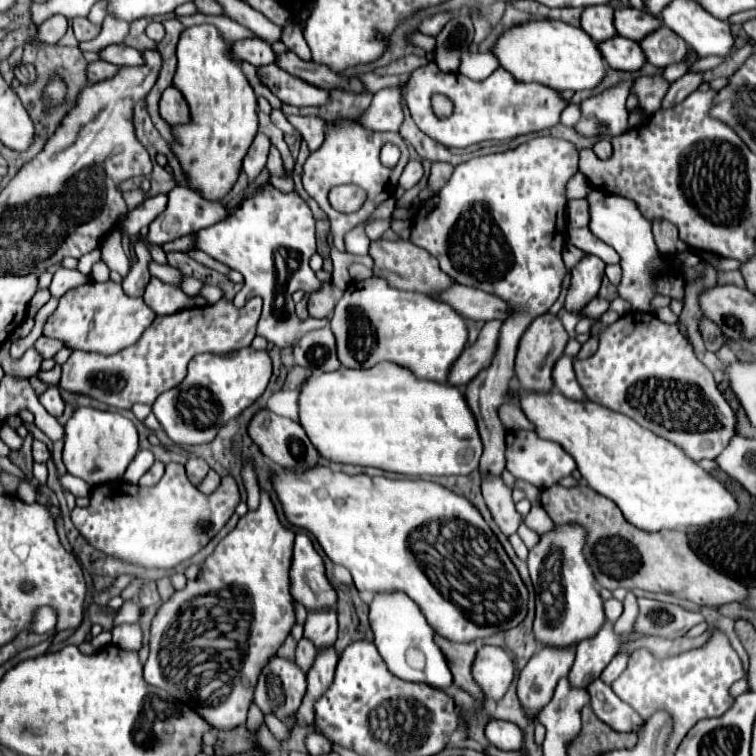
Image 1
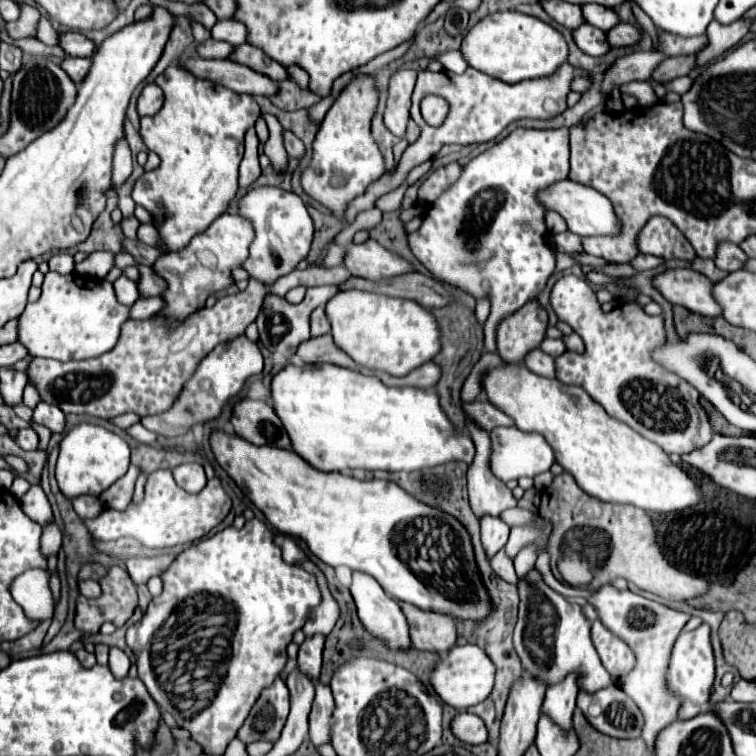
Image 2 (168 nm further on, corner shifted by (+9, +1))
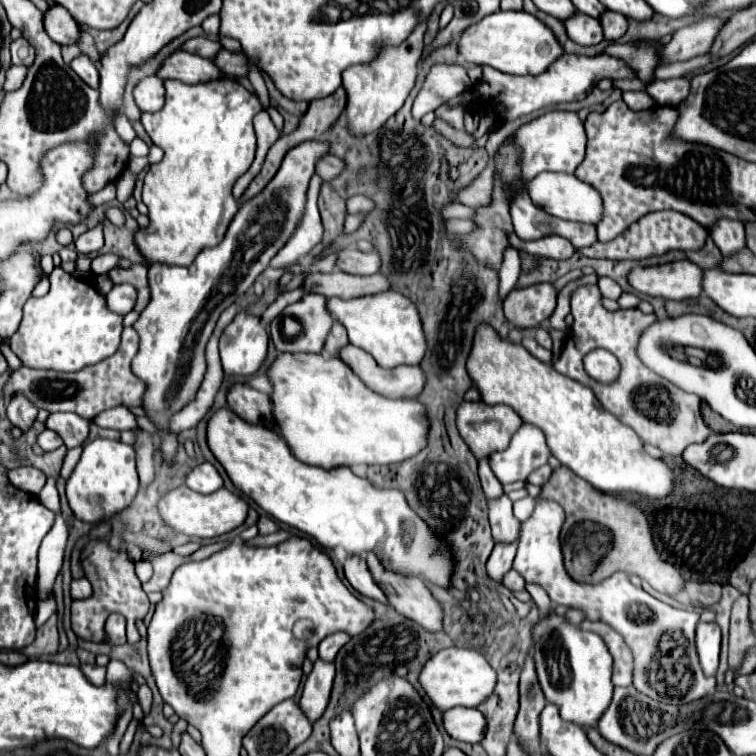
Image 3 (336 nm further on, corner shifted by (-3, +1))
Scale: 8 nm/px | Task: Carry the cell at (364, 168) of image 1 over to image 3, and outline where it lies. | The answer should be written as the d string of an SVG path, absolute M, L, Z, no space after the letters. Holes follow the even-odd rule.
M428 19L420 21L410 33L410 37L400 47L386 45L376 53L376 57L370 63L352 65L342 73L342 85L348 93L346 115L348 115L350 131L354 135L372 133L380 129L380 125L384 125L384 121L392 117L404 105L408 93L412 91L416 83L416 69L418 69L418 61L424 49L422 39L426 33L426 23Z

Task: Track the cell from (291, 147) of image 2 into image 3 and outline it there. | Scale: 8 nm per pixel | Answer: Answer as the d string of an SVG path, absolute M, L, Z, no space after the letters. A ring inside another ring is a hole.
M326 155L324 159L320 159L320 163L318 163L318 175L324 179L324 181L332 181L332 179L336 179L342 171L344 171L344 167L346 167L346 163L340 159L340 157L336 157L336 155Z

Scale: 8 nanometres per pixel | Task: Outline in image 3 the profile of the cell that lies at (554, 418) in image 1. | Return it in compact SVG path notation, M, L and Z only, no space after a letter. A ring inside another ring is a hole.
M482 323L476 327L466 369L486 405L508 405L524 423L540 427L550 453L592 487L604 493L630 491L656 499L672 493L674 475L666 463L650 457L642 449L640 437L616 421L596 401L592 389L556 373L552 365L532 357L520 343L500 339L492 325Z

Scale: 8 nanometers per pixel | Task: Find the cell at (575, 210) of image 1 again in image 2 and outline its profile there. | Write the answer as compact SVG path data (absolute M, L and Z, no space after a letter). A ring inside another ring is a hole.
M550 211L550 213L546 215L546 225L548 225L548 229L554 231L554 233L562 233L562 231L568 229L566 221L564 221L556 211Z

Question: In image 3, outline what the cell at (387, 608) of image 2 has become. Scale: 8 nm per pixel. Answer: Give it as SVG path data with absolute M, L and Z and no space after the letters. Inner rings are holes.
M358 555L346 557L346 561L344 561L344 575L346 575L346 579L350 581L350 585L352 585L358 593L362 593L362 595L366 595L366 597L372 597L372 599L376 599L376 601L388 603L388 599L384 597L384 593L378 589L376 581L372 579L370 569L368 569L364 557L358 557Z

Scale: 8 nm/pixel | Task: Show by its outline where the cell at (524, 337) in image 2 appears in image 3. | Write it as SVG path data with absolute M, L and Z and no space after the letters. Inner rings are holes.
M552 283L512 289L504 299L504 313L512 325L534 329L556 309L556 295Z

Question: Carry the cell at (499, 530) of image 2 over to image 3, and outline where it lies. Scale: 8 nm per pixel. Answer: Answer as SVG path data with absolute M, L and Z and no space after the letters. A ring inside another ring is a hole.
M496 545L488 559L488 575L492 581L502 583L504 575L512 569L512 561L516 557L516 545Z

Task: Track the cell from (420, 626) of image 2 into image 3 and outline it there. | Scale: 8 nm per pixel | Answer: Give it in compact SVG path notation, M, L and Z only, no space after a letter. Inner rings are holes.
M372 551L366 555L366 561L374 581L398 613L420 623L428 631L442 631L442 609L420 577L386 569Z

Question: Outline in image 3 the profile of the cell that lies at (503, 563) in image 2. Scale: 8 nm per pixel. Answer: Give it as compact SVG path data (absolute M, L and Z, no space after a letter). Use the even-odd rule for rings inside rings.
M512 569L508 573L508 577L504 577L504 585L512 591L512 593L518 593L518 591L524 591L526 589L526 581Z

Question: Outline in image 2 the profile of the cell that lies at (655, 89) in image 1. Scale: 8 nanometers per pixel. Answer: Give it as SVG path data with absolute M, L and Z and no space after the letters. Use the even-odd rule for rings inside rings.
M696 55L692 57L670 57L670 59L664 59L652 73L652 79L660 85L666 85L670 83L672 79L680 77L680 75L688 75L692 69L694 69L694 59Z

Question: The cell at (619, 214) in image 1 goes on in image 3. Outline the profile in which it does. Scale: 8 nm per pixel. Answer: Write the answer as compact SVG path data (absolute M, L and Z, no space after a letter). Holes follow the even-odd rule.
M540 173L526 183L526 189L528 189L528 195L530 195L532 203L536 207L544 209L546 213L554 215L554 217L560 217L560 219L566 219L566 221L592 223L592 225L596 225L602 217L600 195L588 183L582 183L574 175L568 175L568 173Z

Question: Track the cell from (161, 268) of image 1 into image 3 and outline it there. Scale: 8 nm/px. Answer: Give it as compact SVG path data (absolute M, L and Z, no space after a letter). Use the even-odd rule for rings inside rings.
M100 253L100 255L92 257L90 269L94 271L94 275L102 275L102 273L110 271L116 265L118 265L118 257L116 255L112 255L112 253Z

